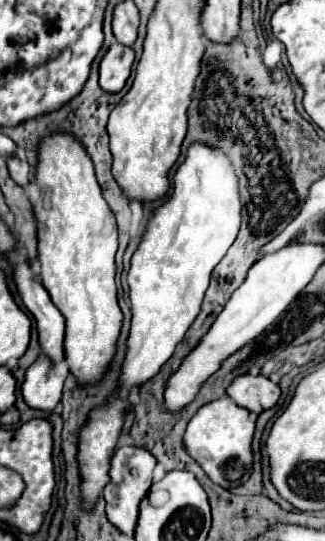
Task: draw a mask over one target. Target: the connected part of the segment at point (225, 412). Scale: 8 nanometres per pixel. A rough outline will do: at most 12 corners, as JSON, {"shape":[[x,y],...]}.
{"shape":[[228,397],[202,405],[184,447],[224,489],[252,467],[254,419]]}

